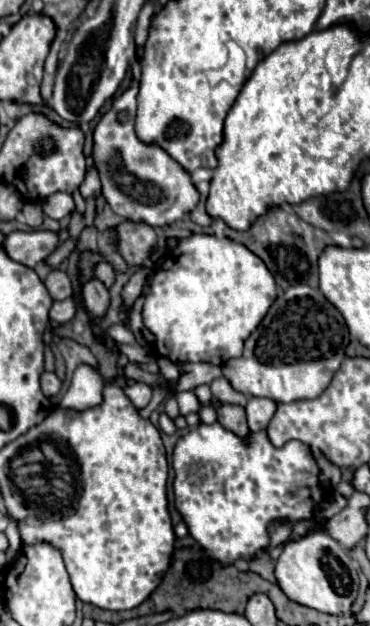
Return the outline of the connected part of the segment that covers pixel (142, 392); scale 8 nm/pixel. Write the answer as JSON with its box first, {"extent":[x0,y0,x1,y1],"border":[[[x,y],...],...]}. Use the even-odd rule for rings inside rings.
{"extent":[124,383,152,409],"border":[[[134,383],[132,387],[126,387],[124,393],[130,397],[130,401],[134,403],[136,409],[144,409],[152,397],[152,389],[146,383]]]}

